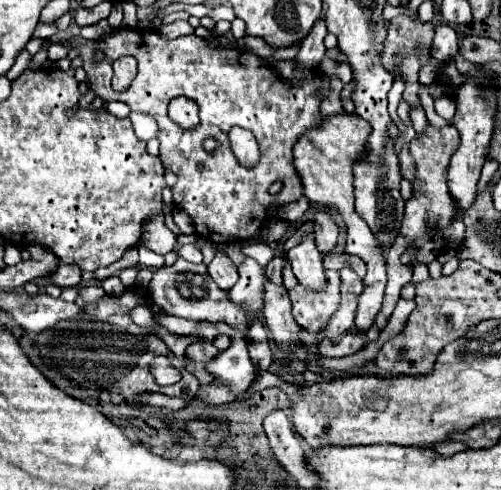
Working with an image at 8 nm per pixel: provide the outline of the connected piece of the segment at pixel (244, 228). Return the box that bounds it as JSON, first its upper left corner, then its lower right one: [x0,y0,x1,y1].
[69,30,331,242]

